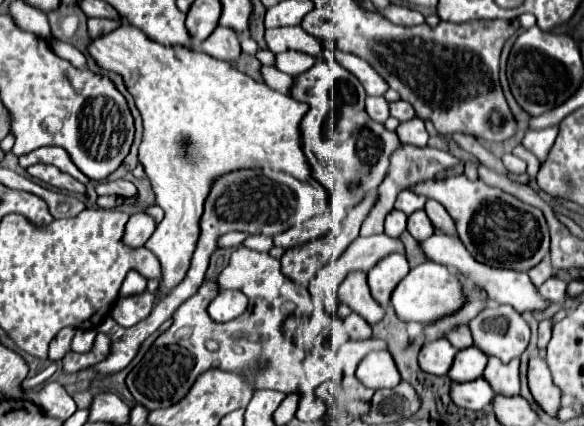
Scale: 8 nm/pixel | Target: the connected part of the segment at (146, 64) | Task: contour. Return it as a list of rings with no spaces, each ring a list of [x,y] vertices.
[[[128,22],[104,36],[94,38],[88,44],[88,52],[100,68],[116,72],[124,78],[126,90],[132,94],[144,122],[140,162],[156,192],[156,204],[166,214],[164,220],[156,226],[156,232],[148,238],[146,248],[152,250],[162,264],[164,276],[158,292],[160,296],[164,296],[168,290],[180,284],[184,280],[184,274],[188,272],[192,250],[200,236],[198,222],[202,216],[204,200],[214,178],[232,170],[252,166],[284,170],[286,174],[292,174],[300,180],[310,178],[310,164],[306,162],[304,150],[300,148],[298,130],[308,106],[288,94],[272,90],[264,82],[252,80],[250,76],[238,72],[232,64],[216,60],[200,50],[190,50],[186,46],[162,46],[158,42],[152,42],[142,30],[130,26]]]

